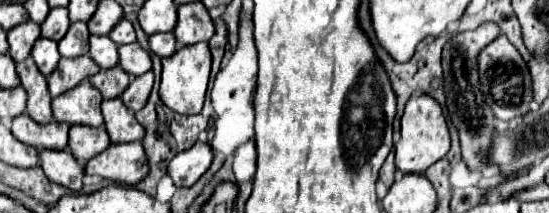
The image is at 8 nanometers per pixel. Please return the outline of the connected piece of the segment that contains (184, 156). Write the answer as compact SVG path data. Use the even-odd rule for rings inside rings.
M196 142L192 148L174 156L168 164L168 176L174 180L174 186L190 188L212 162L212 150L208 142Z

